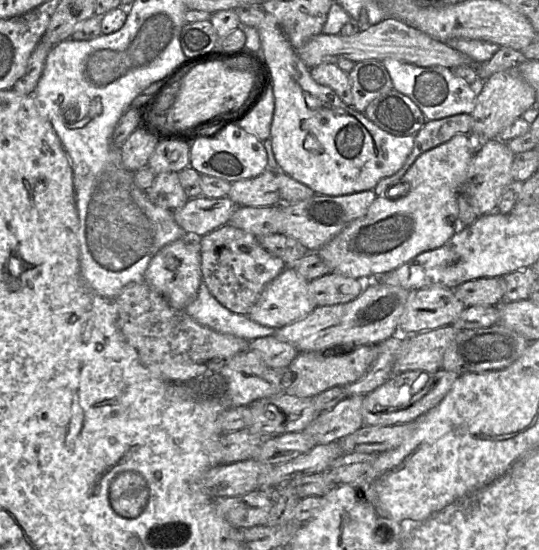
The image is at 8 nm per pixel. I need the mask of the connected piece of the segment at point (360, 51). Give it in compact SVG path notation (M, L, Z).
M385 18L365 31L358 31L352 36L320 33L297 49L296 53L309 69L323 63L336 64L341 59L348 59L357 63L370 59L382 62L386 58L392 58L418 67L442 66L448 69L461 65L476 65L466 54L429 37L396 18Z

